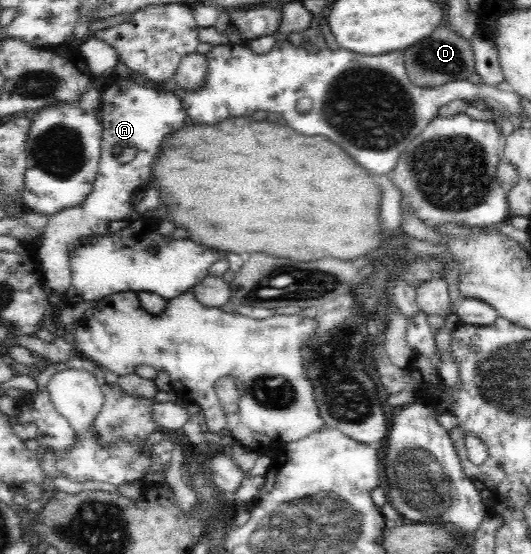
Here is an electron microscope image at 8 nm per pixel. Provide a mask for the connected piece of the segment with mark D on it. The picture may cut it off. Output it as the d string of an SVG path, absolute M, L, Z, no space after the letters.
M439 24L427 38L415 42L405 50L406 75L411 84L421 88L437 88L454 80L467 80L475 69L475 57L468 40L455 33L449 26Z

